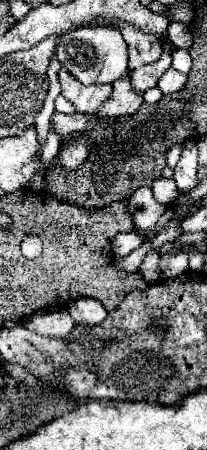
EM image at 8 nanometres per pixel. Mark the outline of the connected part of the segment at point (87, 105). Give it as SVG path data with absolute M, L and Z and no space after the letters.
M60 69L58 77L60 77L60 85L62 85L62 95L80 113L96 115L96 109L100 109L100 105L104 105L104 101L108 101L108 97L112 97L112 85L86 87L78 79L74 79L66 69Z

